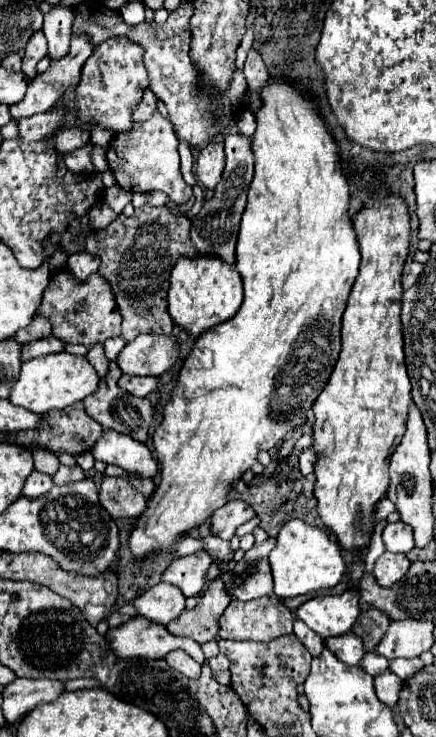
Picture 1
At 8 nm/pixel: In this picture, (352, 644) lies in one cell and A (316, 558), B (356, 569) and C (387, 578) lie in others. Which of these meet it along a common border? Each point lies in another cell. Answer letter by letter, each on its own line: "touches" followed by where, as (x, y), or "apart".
A: apart
B: touches (337, 635)
C: apart

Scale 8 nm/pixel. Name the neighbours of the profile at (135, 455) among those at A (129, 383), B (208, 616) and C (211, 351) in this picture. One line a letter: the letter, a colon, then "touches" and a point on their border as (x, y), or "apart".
A: apart
B: apart
C: touches (157, 466)

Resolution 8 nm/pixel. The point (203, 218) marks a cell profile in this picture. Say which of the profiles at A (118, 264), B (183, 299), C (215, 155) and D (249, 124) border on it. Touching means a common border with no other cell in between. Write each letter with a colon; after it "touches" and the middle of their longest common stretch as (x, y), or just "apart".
A: touches (191, 239)
B: touches (216, 256)
C: touches (224, 165)
D: touches (244, 135)

